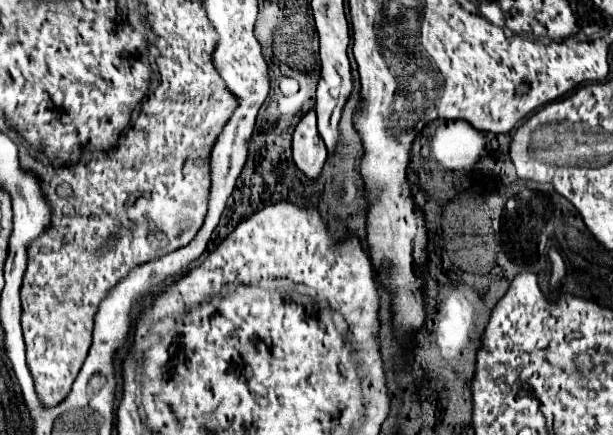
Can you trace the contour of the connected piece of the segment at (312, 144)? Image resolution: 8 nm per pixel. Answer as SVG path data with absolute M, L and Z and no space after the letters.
M310 111L298 123L292 134L292 158L298 171L304 173L310 181L316 181L326 163L326 147L316 129L316 113Z

